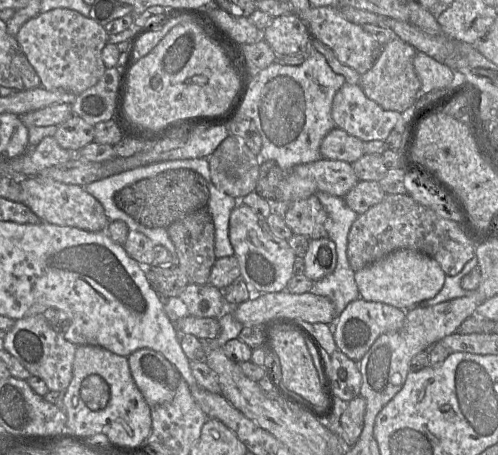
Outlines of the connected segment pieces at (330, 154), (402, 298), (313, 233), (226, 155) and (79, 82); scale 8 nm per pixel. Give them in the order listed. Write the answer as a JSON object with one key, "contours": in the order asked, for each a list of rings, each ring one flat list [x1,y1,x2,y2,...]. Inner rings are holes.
{"contours":[[[333,128,320,144,322,159,353,163,364,155,364,141,340,128]],[[408,249,396,250,355,272,355,281,362,299,385,303,406,311,434,298,442,289,445,277,446,274,435,259]],[[315,195,291,203,283,211,283,219,293,234,303,235,309,240,328,237,325,228,327,213]],[[229,135,208,157,211,180,218,190,241,200,255,191,260,161,239,137]],[[56,8,29,19,16,34,21,49,40,78,40,87,80,95,97,84,106,67,102,50,108,43,103,26,77,11]]]}

